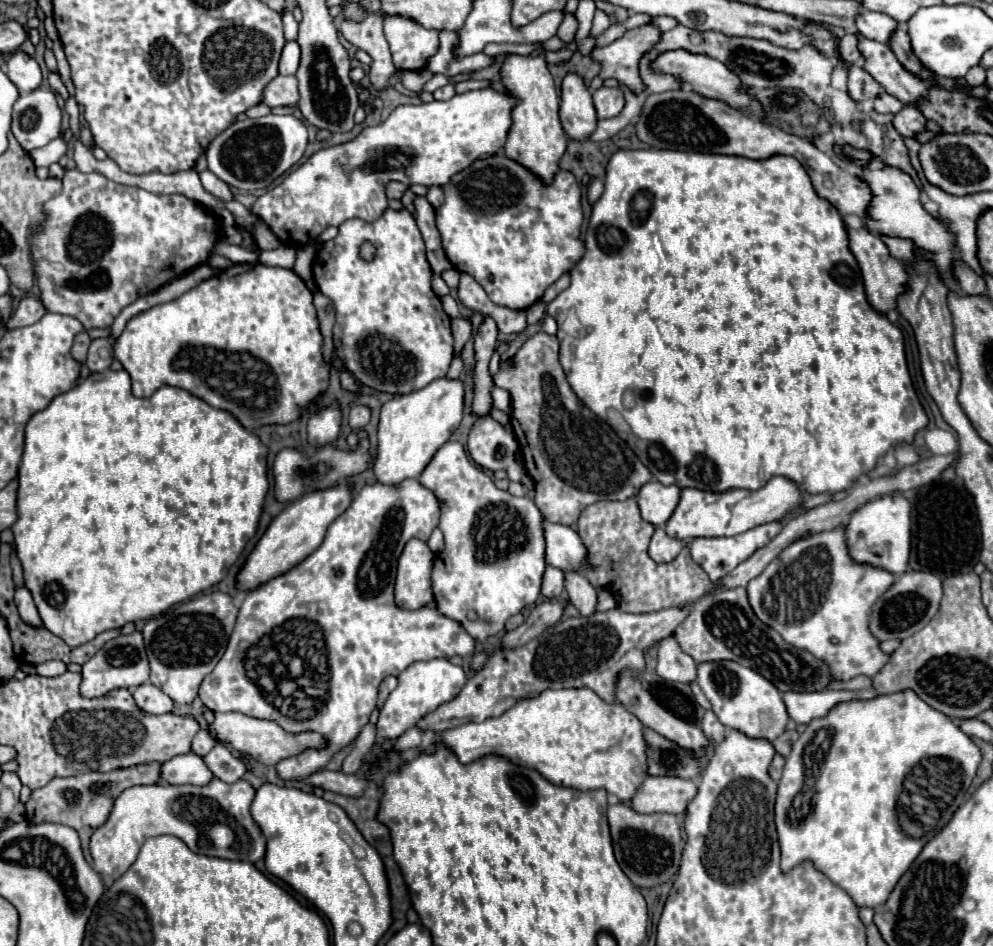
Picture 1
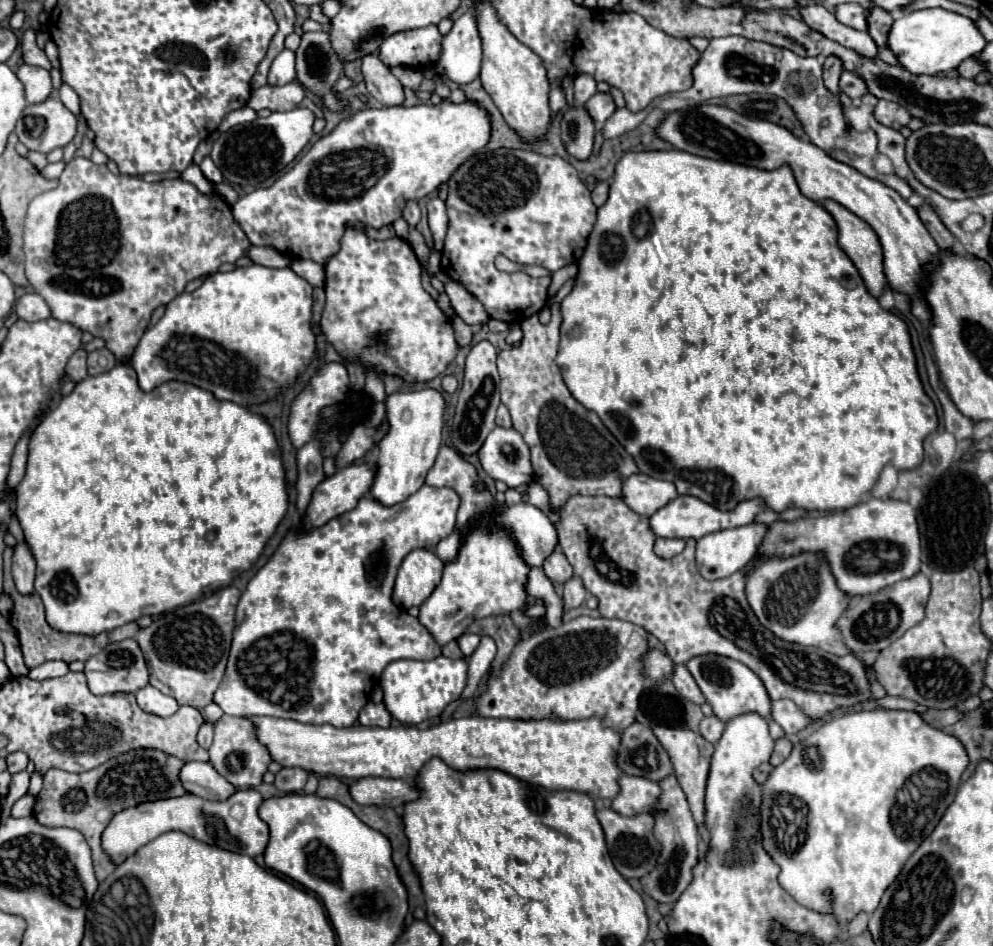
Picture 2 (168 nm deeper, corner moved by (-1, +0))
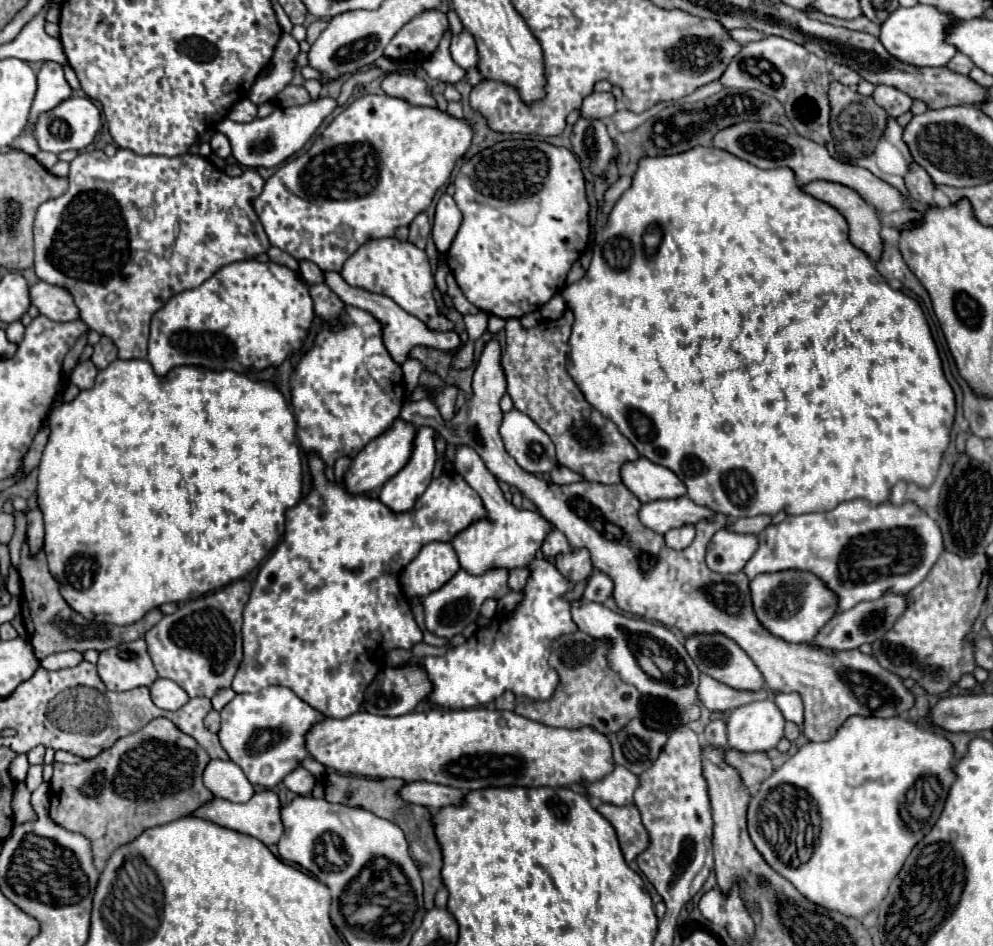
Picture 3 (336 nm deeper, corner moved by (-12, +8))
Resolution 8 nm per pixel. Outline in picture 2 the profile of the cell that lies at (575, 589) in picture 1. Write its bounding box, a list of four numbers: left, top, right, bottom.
[543,546,573,584]

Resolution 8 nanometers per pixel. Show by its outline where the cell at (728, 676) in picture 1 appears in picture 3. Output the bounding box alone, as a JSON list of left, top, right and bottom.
[684,634,766,692]

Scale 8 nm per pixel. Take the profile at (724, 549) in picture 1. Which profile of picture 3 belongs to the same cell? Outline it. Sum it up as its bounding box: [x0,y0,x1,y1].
[706,528,758,572]

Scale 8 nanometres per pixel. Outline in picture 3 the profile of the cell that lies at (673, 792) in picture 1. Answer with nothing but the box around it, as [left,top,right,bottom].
[584,766,640,806]

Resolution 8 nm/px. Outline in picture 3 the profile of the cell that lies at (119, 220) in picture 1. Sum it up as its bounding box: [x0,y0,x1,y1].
[34,148,270,360]

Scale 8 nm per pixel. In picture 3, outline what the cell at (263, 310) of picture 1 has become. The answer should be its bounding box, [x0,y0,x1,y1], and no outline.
[148,262,314,376]

